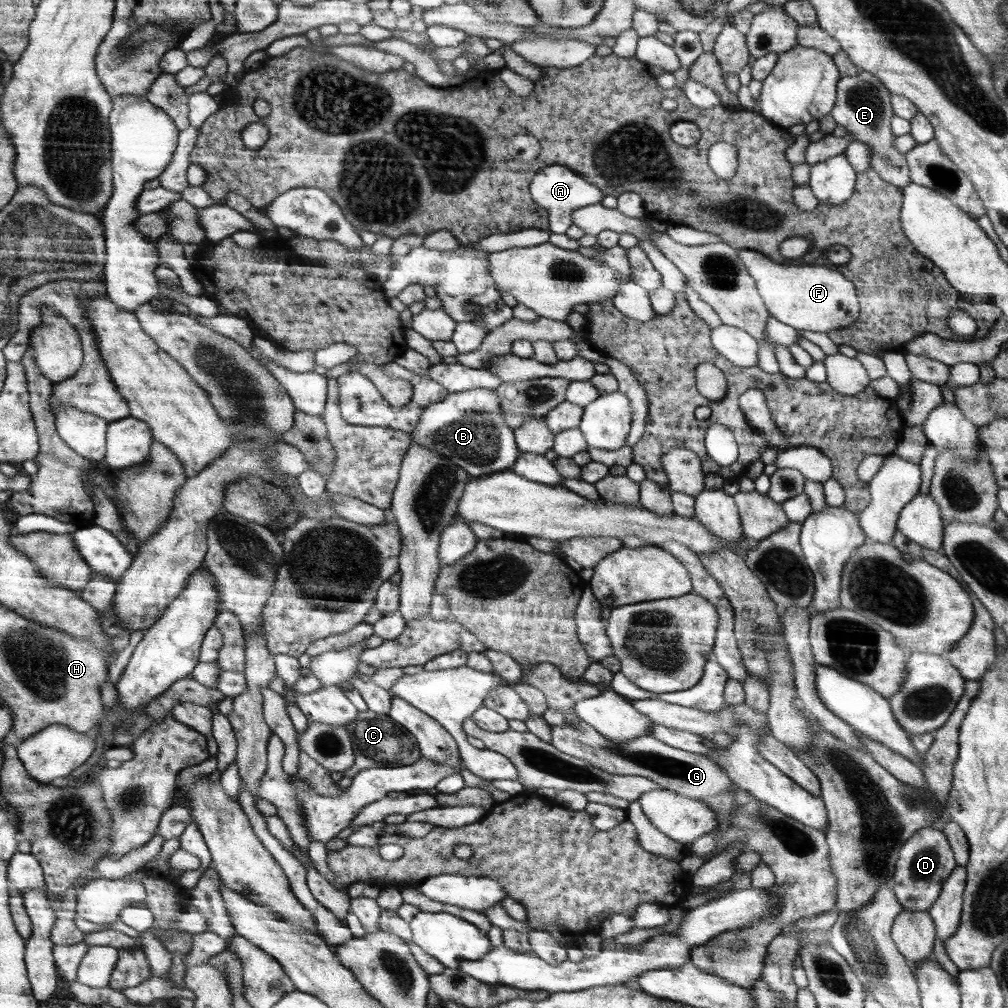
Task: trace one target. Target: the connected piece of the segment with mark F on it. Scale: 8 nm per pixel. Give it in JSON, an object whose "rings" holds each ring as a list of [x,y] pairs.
{"rings":[[[738,249],[740,260],[756,283],[770,315],[797,330],[828,332],[856,322],[859,300],[855,286],[827,266],[782,266],[755,250]]]}

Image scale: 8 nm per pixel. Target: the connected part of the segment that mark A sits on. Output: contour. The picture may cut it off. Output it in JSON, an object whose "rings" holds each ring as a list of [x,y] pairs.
{"rings":[[[552,164],[542,168],[534,176],[529,192],[533,201],[548,211],[549,231],[552,234],[564,234],[572,226],[571,214],[573,210],[589,204],[598,204],[605,197],[605,194],[594,184],[588,183],[582,176],[560,164]]]}

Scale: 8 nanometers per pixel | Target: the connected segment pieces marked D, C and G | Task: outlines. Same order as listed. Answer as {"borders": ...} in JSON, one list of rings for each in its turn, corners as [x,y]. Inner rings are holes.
{"borders":[[[[926,826],[917,830],[899,850],[892,885],[898,902],[904,909],[927,911],[938,898],[946,877],[956,865],[953,850],[940,829]]],[[[373,710],[359,711],[354,720],[348,723],[350,731],[350,741],[352,743],[355,756],[354,764],[343,771],[343,776],[352,778],[361,770],[378,767],[408,766],[414,764],[421,758],[418,743],[416,739],[393,718],[387,714],[381,715]]],[[[580,719],[575,723],[552,726],[552,744],[567,755],[581,757],[596,768],[619,775],[643,776],[656,781],[666,789],[674,790],[690,799],[712,798],[726,789],[734,788],[728,775],[707,756],[681,748],[674,748],[652,735],[639,736],[616,746],[596,728]]]]}

